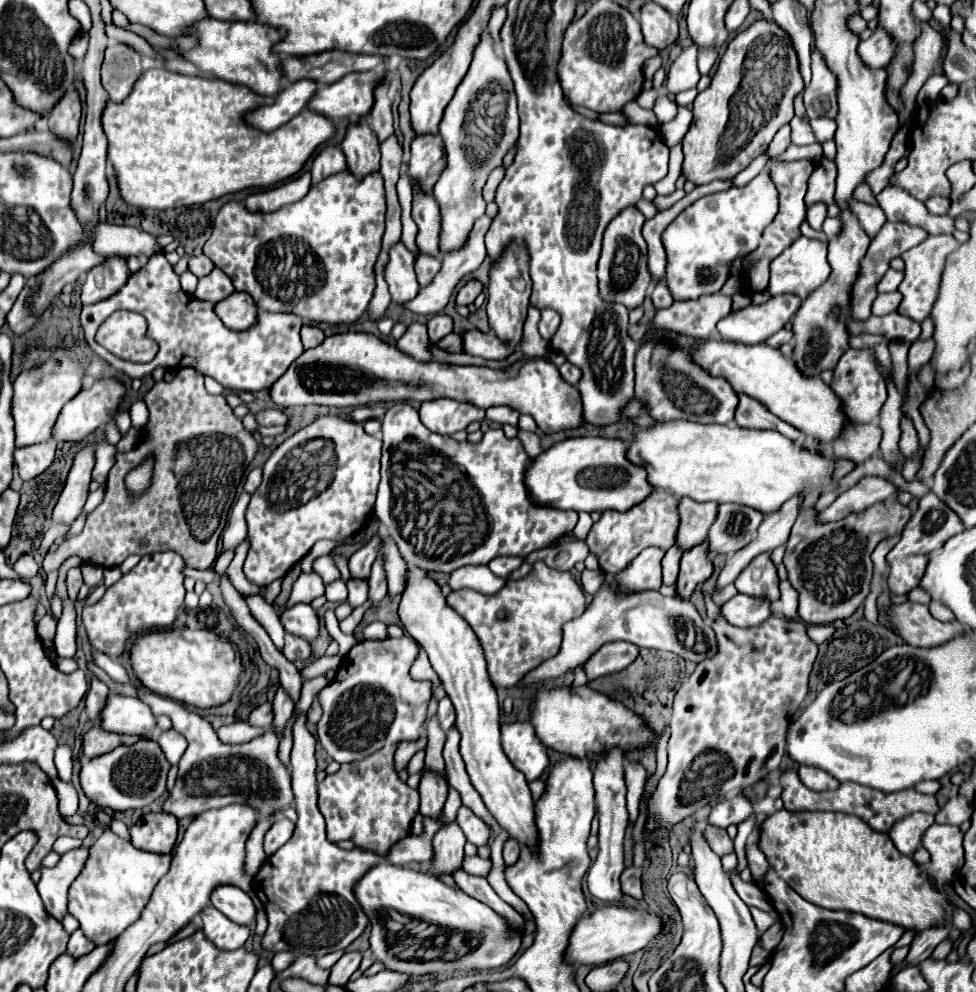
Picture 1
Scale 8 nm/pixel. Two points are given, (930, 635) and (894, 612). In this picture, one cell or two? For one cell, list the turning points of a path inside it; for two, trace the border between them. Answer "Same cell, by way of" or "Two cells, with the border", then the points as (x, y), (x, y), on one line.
Same cell, by way of (918, 630)

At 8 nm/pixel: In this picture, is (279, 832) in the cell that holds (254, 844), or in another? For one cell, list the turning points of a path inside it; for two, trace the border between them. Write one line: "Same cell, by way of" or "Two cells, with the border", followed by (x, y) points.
Two cells, with the border (267, 857), (266, 852), (263, 848), (264, 839), (266, 833), (268, 832), (268, 829), (280, 818), (280, 815)

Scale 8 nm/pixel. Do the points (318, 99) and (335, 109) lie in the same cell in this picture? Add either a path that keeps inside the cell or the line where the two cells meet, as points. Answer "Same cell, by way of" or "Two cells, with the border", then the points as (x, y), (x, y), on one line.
Same cell, by way of (328, 103)

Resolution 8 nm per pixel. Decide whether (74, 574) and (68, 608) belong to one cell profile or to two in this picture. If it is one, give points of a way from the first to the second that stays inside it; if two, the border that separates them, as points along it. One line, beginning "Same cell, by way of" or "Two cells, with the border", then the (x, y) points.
Two cells, with the border (66, 573), (67, 594), (73, 602), (77, 603)

